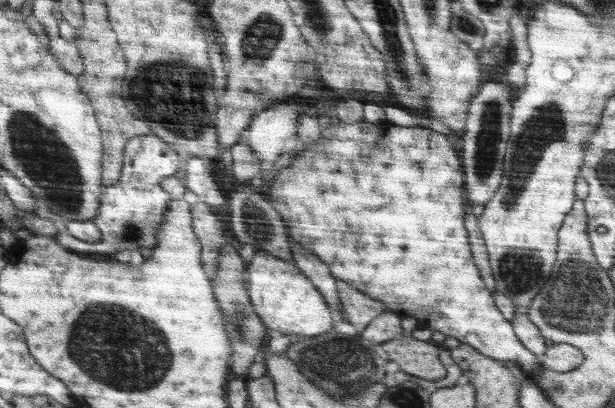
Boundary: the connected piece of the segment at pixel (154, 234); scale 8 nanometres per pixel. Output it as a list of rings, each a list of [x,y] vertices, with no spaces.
[[[156,133],[137,136],[129,140],[125,152],[125,166],[122,180],[116,186],[106,187],[102,194],[102,206],[93,222],[102,230],[104,239],[100,243],[90,243],[78,239],[68,229],[57,234],[58,244],[66,246],[76,253],[115,255],[124,250],[139,251],[144,254],[146,248],[152,252],[160,244],[161,226],[166,222],[166,214],[174,197],[164,189],[162,181],[177,175],[182,163],[181,154],[165,139]]]

